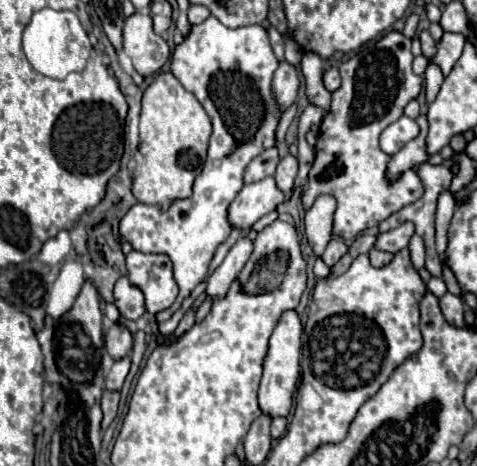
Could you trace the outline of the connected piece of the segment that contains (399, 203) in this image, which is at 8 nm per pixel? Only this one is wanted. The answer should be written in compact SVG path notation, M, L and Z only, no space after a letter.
M389 32L381 40L359 48L353 58L339 66L341 88L331 94L331 108L321 120L315 162L301 196L305 210L309 210L321 194L331 194L337 200L333 214L333 236L337 238L357 238L363 230L377 226L423 194L423 184L413 168L399 174L397 180L387 180L385 172L391 156L379 148L379 134L391 122L399 120L405 104L421 92L423 78L413 74L411 62L411 40L401 32Z

